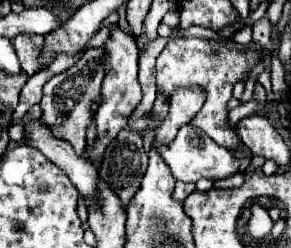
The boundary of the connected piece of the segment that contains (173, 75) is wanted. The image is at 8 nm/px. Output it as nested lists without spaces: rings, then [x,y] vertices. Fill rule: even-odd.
[[[172,39],[164,47],[164,51],[156,59],[156,83],[158,91],[164,95],[172,95],[178,89],[198,89],[206,95],[204,107],[198,111],[198,115],[190,121],[190,125],[202,129],[210,139],[214,139],[218,145],[226,147],[228,151],[238,151],[242,147],[240,137],[236,135],[236,129],[228,123],[228,101],[232,99],[232,87],[236,81],[240,81],[250,69],[260,61],[260,45],[232,45],[222,41],[208,41],[208,39]]]

